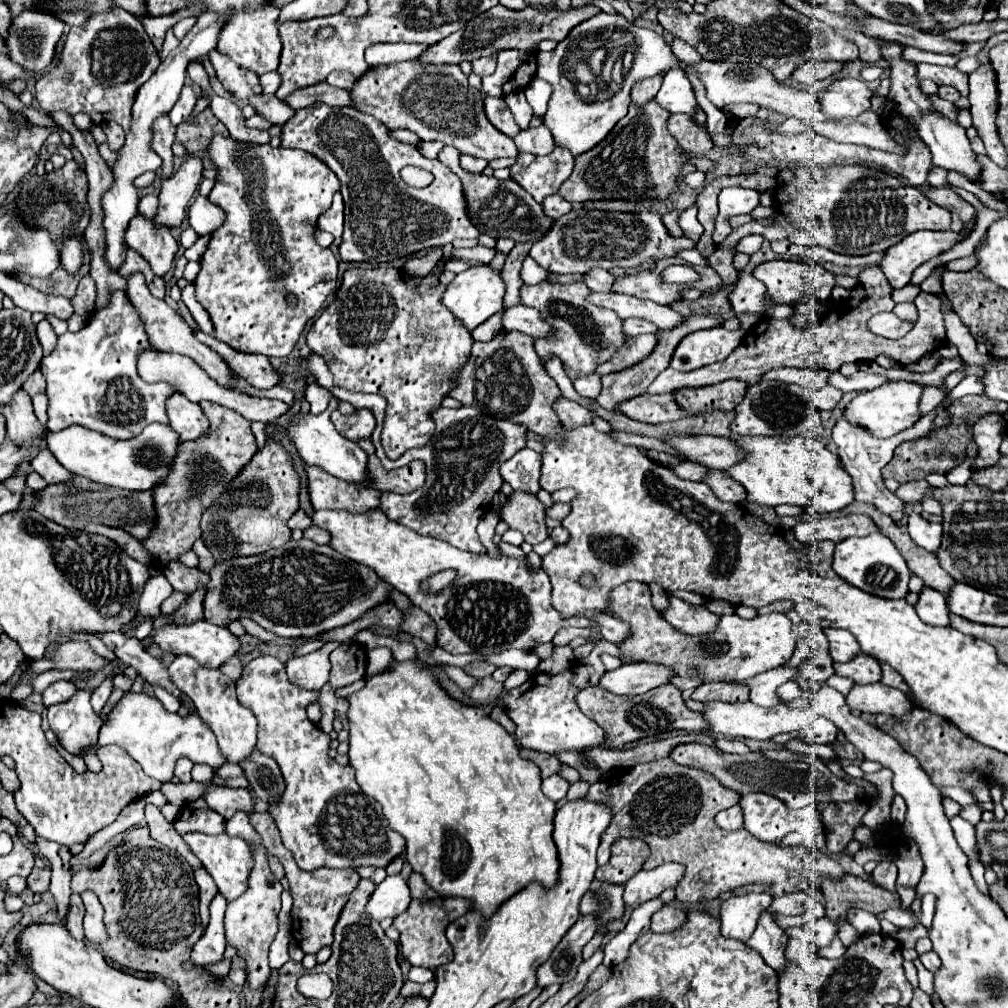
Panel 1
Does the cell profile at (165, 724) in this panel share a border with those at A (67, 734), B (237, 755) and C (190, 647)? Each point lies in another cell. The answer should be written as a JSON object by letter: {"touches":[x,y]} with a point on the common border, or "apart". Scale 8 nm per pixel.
{"A":{"touches":[98,732]},"B":{"touches":[213,733]},"C":"apart"}

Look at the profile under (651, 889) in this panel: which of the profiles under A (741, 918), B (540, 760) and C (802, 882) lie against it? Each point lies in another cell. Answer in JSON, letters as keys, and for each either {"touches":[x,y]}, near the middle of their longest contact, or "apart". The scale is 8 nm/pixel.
{"A":"apart","B":"apart","C":{"touches":[667,862]}}

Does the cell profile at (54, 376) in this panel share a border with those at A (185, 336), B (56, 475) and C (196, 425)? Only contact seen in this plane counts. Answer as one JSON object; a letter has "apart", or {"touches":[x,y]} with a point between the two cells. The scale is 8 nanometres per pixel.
{"A":{"touches":[138,318]},"B":"apart","C":{"touches":[165,407]}}

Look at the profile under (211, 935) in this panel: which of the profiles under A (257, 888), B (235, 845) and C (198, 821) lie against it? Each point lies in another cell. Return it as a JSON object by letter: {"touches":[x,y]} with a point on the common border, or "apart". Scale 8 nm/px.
{"A":{"touches":[223,923]},"B":{"touches":[223,895]},"C":"apart"}

